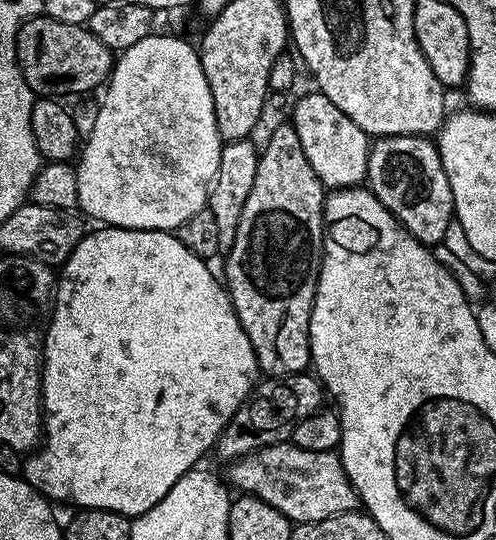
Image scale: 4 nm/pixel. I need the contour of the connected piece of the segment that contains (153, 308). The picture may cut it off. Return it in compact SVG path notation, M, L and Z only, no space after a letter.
M104 225L96 228L98 231L82 234L79 245L75 245L75 249L71 253L71 257L67 257L67 261L62 263L59 268L59 274L55 279L55 302L53 304L53 315L49 318L49 325L45 329L45 346L43 348L43 358L41 360L41 406L43 408L43 442L24 460L23 478L25 482L33 486L37 492L50 501L56 499L70 499L73 503L78 503L78 508L94 507L95 509L107 509L114 511L126 517L136 517L147 513L147 509L151 509L151 505L155 505L159 501L163 501L163 497L167 493L167 489L171 489L171 485L175 485L175 481L179 481L179 477L183 477L188 471L194 470L198 466L197 463L205 454L212 452L217 445L217 438L223 433L223 429L231 421L231 417L235 417L235 413L243 405L243 401L249 398L253 392L253 388L259 379L259 368L257 366L257 358L255 357L255 349L251 349L251 341L247 337L247 333L243 333L243 325L239 321L239 317L233 308L233 302L229 300L229 292L225 290L222 280L213 276L213 271L208 262L199 257L195 257L195 253L191 253L191 249L187 249L187 245L183 245L176 237L176 234L167 231L132 231L126 227L106 227Z

